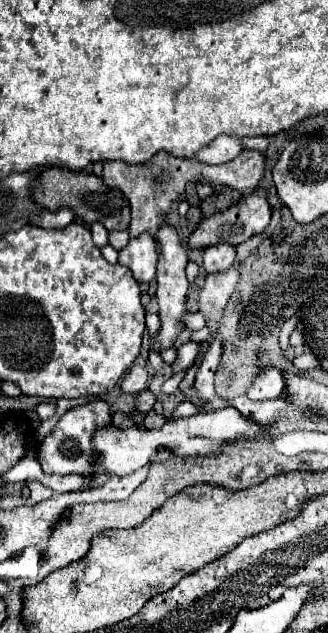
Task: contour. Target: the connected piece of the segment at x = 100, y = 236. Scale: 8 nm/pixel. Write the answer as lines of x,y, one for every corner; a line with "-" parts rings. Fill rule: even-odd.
94,223
92,227
90,227
90,231
92,231
92,239
94,239
94,245
96,247
104,247
104,245
108,245
108,231
104,229
104,225
100,225
100,223

